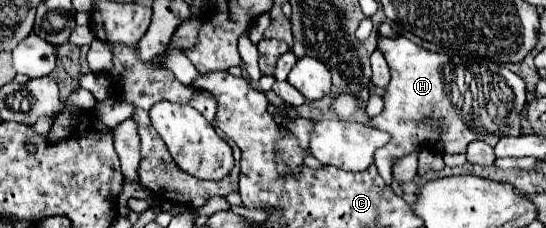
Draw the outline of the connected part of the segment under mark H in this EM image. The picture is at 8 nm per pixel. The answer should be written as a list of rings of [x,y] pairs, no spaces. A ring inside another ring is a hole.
[[[380,37],[378,39],[378,51],[384,55],[392,79],[382,95],[384,101],[384,109],[380,115],[376,115],[370,125],[382,131],[390,133],[390,141],[380,147],[374,153],[374,165],[378,167],[380,177],[384,179],[386,185],[392,183],[392,163],[400,157],[406,157],[426,145],[434,145],[436,151],[440,151],[442,155],[446,153],[466,153],[468,143],[472,141],[486,141],[488,145],[496,145],[500,141],[500,137],[506,135],[520,135],[520,111],[526,103],[526,85],[524,81],[512,73],[506,65],[496,65],[492,61],[486,59],[472,59],[466,55],[444,55],[444,53],[432,53],[426,51],[422,47],[418,47],[416,43],[408,41],[406,37],[396,37],[396,39],[386,39]],[[474,77],[474,97],[470,93],[470,81]]]

